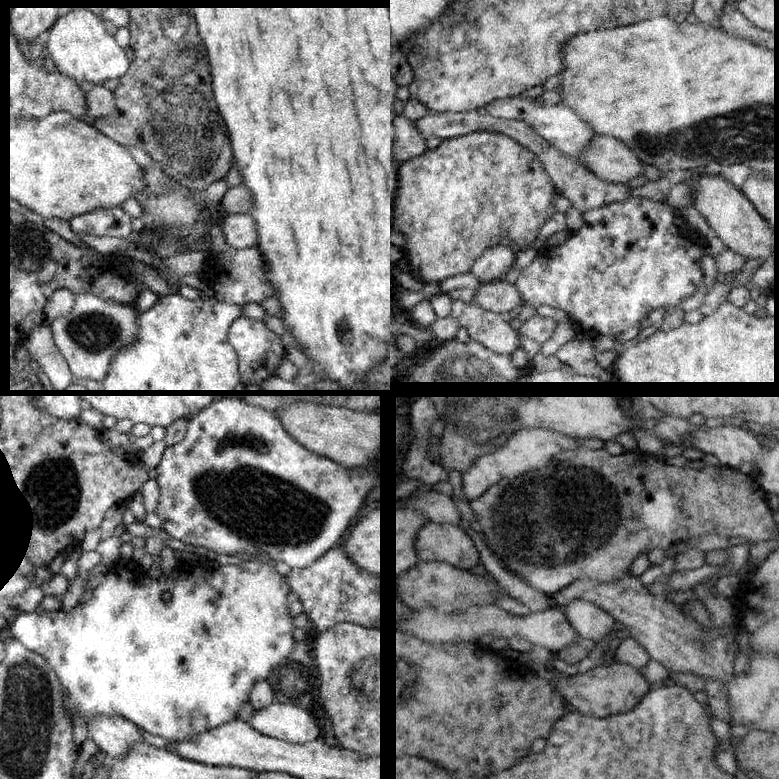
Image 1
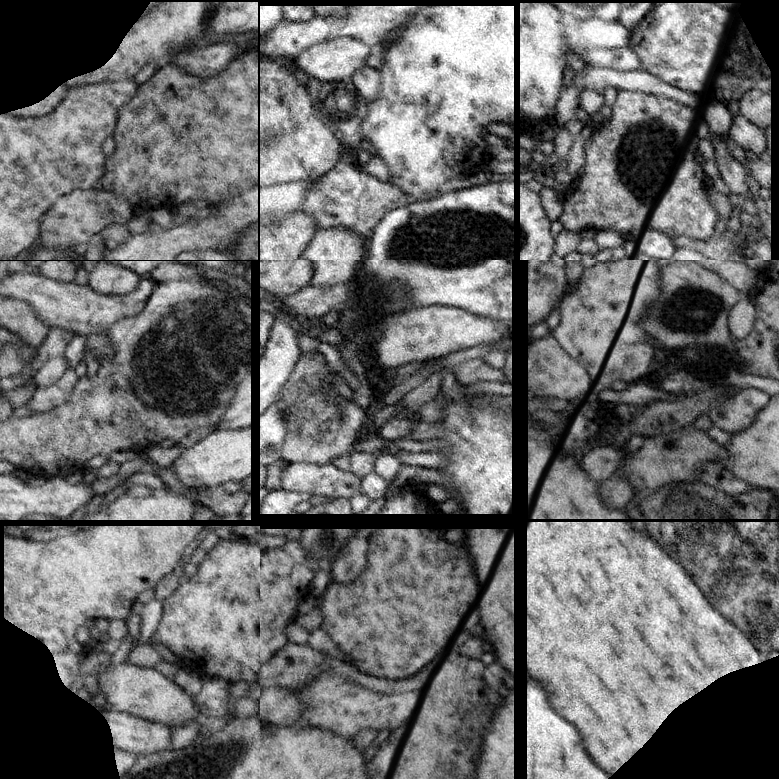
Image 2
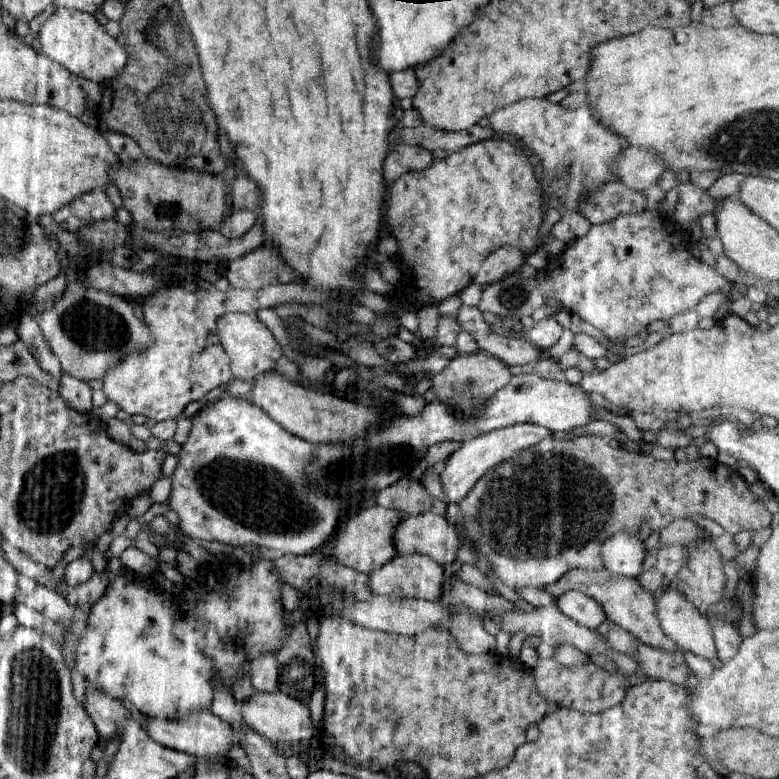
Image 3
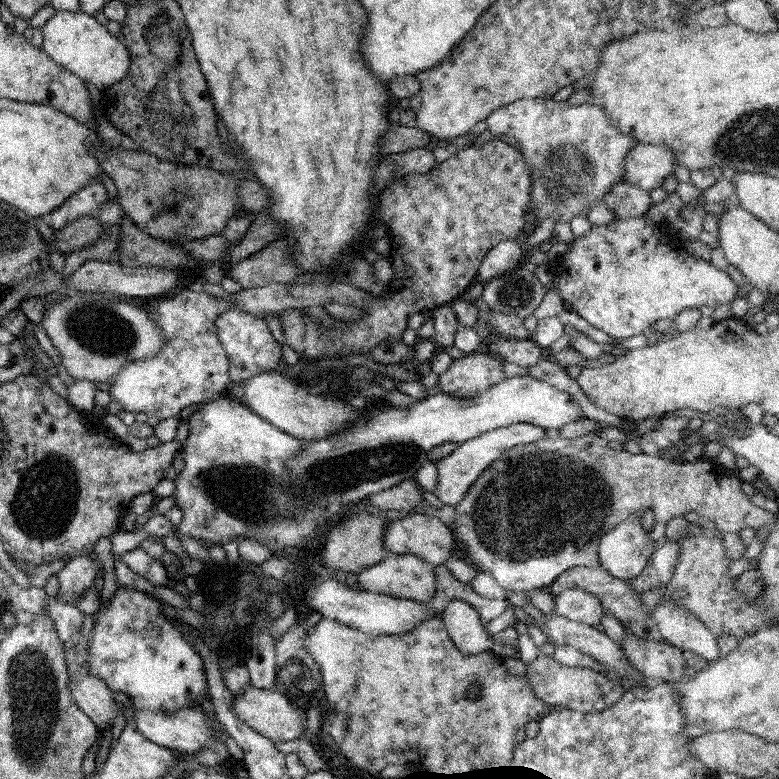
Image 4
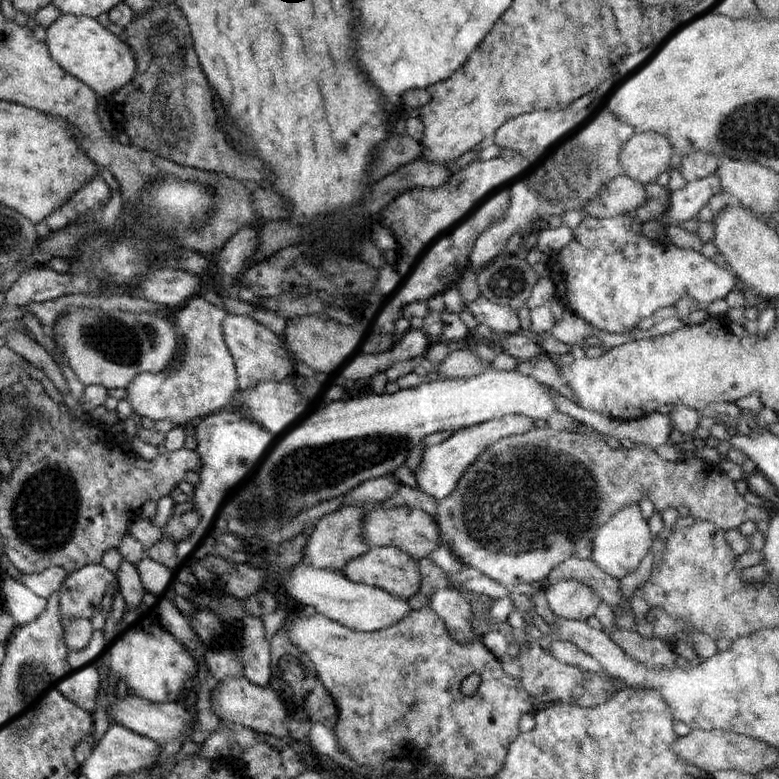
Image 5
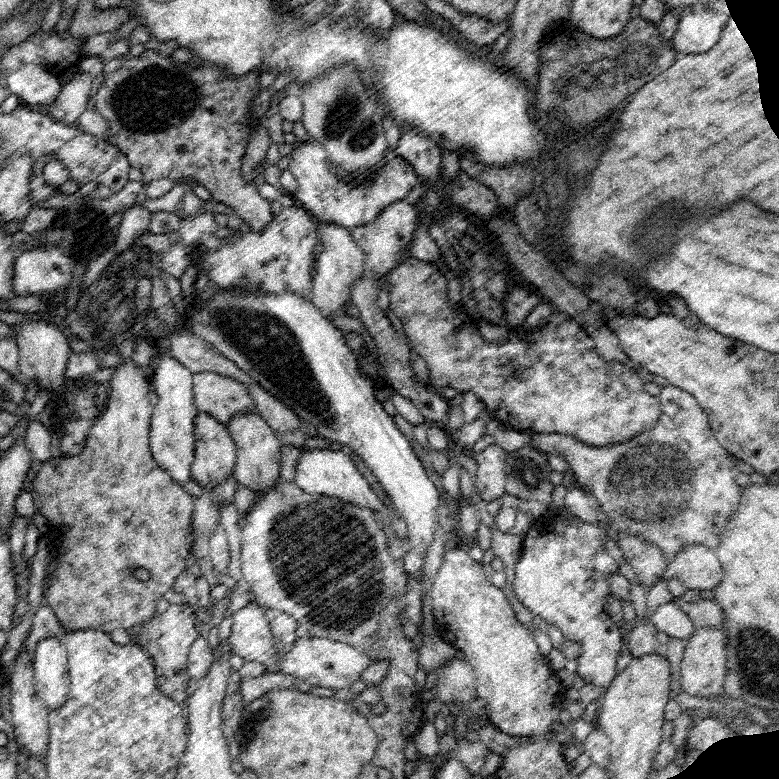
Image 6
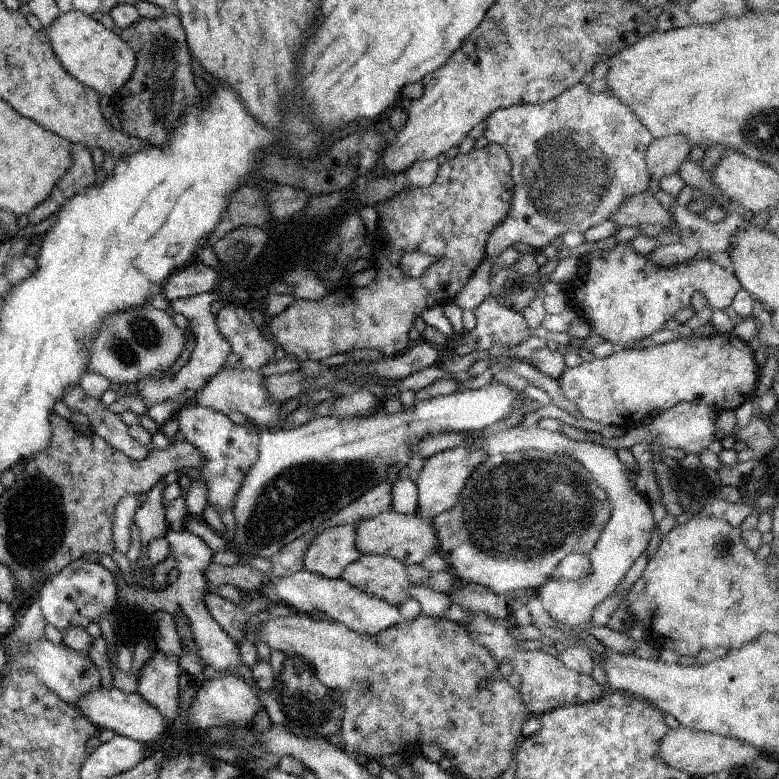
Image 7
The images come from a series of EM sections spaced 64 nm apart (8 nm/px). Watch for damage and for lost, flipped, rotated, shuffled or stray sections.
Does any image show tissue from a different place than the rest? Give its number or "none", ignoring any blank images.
none

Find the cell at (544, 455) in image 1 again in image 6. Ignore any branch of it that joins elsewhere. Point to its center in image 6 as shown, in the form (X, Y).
(322, 472)

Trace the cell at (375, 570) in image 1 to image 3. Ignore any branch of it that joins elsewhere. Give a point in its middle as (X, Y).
(367, 543)

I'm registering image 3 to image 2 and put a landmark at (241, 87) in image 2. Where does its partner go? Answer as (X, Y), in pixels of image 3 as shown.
(387, 729)

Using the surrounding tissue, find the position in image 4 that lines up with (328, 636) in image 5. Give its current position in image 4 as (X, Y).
(333, 641)

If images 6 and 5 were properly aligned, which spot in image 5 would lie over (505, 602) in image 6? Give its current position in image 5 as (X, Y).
(622, 347)

